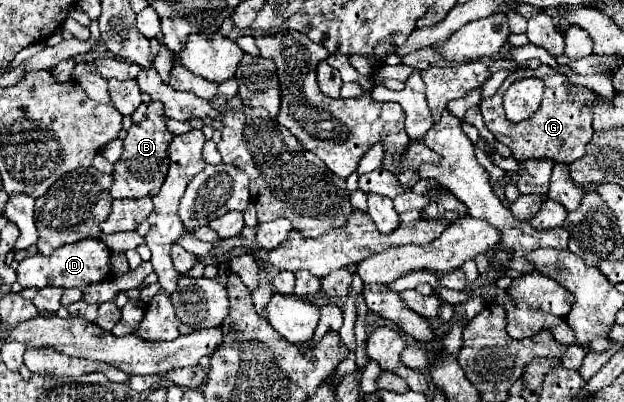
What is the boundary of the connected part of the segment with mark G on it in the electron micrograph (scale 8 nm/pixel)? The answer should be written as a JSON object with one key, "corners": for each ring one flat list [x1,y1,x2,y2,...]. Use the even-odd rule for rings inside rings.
{"corners":[[539,65,537,69,517,69,517,71,509,73,509,77,513,77,513,79,505,79,493,97,485,97,479,103,483,121,485,121,487,129,497,137,497,141,507,145,511,149,513,157,519,161,527,161,531,157,551,157,561,163,573,163,573,161,581,159,585,155,585,145,593,137,591,119,593,119,593,107,599,103,597,93,593,89,569,83,567,79,563,79,563,75,559,75,549,65],[525,77,543,79,545,95,543,95,539,111,535,111,531,115,531,119,525,119,523,123,511,123,511,121,507,121,505,111,501,107,501,97,503,97,503,91,513,81]]}

